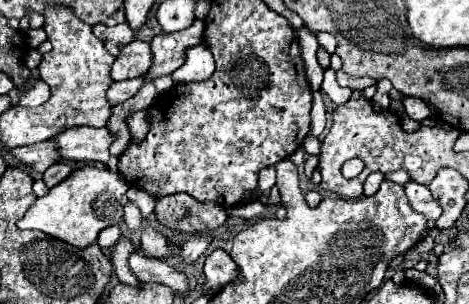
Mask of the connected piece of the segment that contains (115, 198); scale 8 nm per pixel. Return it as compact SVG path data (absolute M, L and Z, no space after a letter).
M84 166L72 172L64 182L50 188L50 192L36 200L24 218L18 222L20 230L40 230L52 238L58 238L76 248L88 248L96 244L98 234L118 224L122 218L122 208L128 202L126 198L128 186L120 182L118 172L110 172L96 166Z

